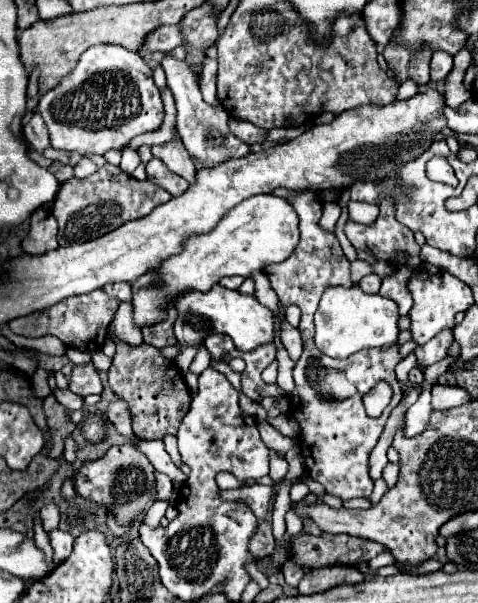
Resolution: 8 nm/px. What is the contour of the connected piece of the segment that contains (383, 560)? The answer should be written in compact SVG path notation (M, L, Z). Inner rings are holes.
M388 552L388 554L380 554L380 556L376 556L374 560L370 560L368 562L368 566L370 566L370 574L368 576L364 576L366 580L372 580L372 578L378 578L378 568L382 568L382 566L388 566L388 564L394 564L396 562L396 558Z

